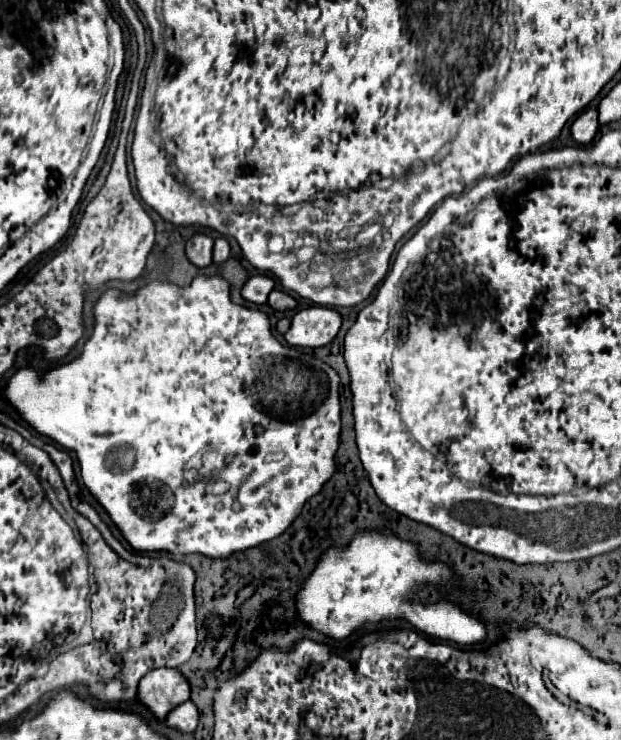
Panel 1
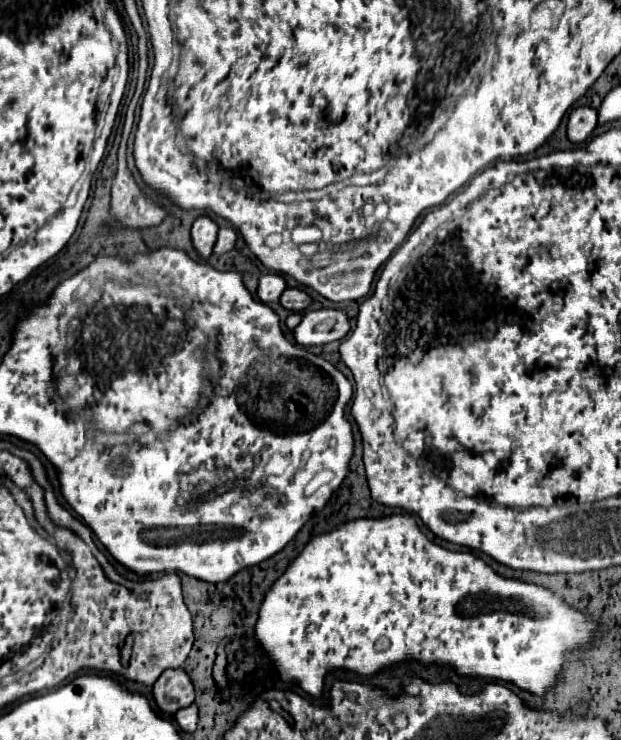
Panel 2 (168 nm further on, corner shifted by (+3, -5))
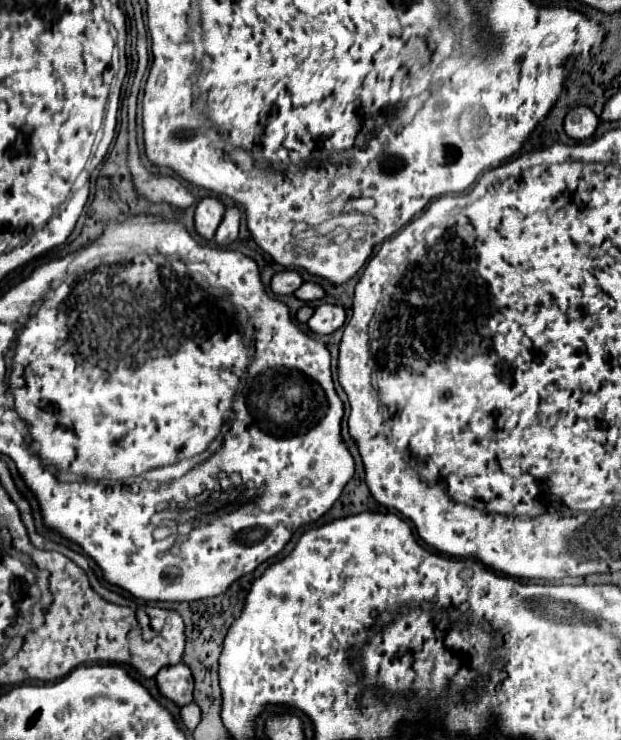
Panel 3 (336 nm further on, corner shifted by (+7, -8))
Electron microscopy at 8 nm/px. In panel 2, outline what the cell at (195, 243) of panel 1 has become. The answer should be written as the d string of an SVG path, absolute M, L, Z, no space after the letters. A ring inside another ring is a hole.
M200 216L194 222L194 226L192 226L192 242L194 242L194 248L198 250L198 254L202 258L208 258L212 254L216 236L218 236L218 224L212 218Z

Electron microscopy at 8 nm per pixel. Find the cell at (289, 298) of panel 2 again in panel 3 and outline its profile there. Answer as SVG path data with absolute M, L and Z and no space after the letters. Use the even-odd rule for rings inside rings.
M304 283L300 289L294 291L294 297L304 301L304 303L310 303L310 301L316 301L316 299L322 299L324 297L324 291L320 285L316 283Z

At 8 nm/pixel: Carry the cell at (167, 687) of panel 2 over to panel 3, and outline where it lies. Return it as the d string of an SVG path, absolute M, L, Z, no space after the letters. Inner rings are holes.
M184 663L168 669L160 669L160 673L156 675L156 683L158 683L160 695L174 701L178 707L188 705L192 701L194 679L190 669Z

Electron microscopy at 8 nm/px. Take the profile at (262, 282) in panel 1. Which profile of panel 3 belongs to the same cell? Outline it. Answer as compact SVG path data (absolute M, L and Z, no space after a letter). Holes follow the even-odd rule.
M280 271L270 281L270 289L274 295L290 295L300 285L302 285L302 277L296 271Z

